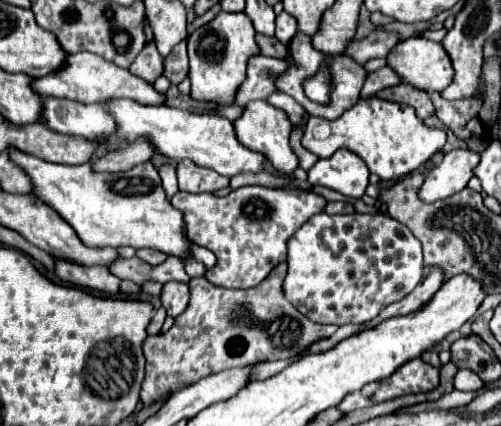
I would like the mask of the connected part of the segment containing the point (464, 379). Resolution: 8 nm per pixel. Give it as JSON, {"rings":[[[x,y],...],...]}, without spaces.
{"rings":[[[461,369],[455,375],[455,389],[459,389],[459,391],[479,391],[483,385],[485,383],[479,381],[479,377],[475,377],[475,373],[471,373],[467,369]]]}

